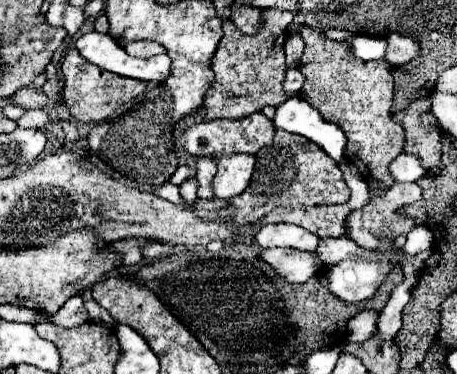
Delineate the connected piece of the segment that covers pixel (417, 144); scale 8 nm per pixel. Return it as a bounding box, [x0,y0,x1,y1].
[393,98,441,170]

